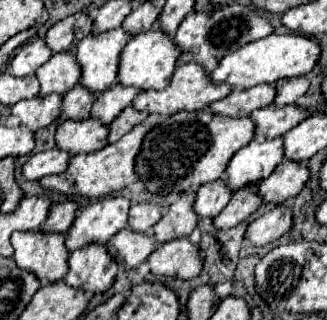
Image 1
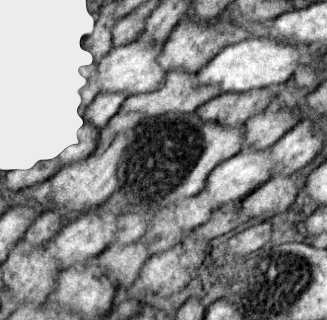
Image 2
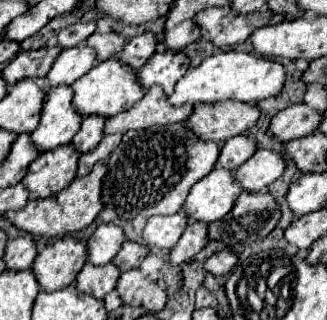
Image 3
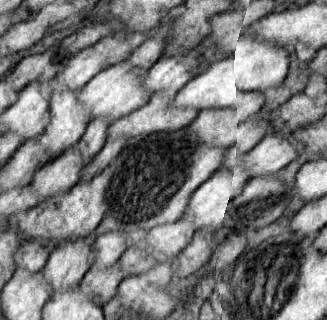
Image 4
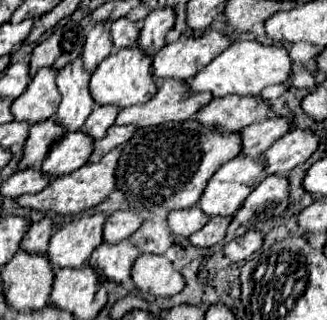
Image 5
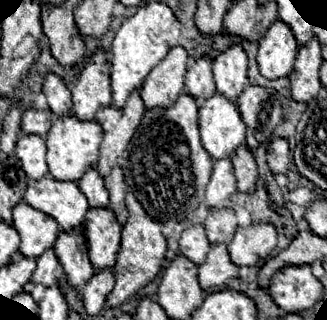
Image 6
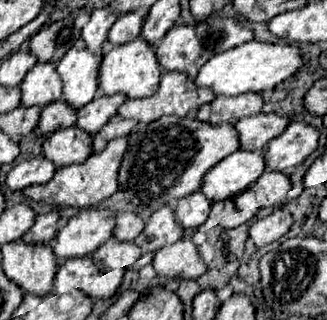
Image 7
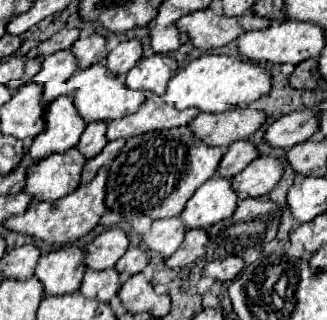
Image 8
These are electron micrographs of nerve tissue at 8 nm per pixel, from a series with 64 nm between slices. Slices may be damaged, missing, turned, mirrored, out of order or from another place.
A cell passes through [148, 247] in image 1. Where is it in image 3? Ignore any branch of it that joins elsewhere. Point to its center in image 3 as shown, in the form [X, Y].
[97, 282]

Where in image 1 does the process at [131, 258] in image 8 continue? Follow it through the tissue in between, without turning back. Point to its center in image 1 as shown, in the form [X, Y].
[179, 222]

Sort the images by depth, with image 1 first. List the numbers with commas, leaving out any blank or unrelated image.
1, 7, 2, 5, 6, 4, 3, 8

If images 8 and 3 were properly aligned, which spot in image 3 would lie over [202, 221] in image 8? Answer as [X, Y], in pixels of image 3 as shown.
[194, 221]

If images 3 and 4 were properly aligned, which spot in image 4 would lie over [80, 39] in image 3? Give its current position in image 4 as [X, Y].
[82, 48]

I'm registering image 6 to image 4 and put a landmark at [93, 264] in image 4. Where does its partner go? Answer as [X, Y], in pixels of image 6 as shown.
[197, 273]

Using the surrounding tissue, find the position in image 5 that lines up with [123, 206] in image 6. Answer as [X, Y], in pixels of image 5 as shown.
[100, 156]

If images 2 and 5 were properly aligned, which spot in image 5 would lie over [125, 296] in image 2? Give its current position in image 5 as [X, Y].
[120, 289]

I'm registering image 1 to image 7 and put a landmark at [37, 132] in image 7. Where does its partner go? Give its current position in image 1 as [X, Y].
[47, 127]

